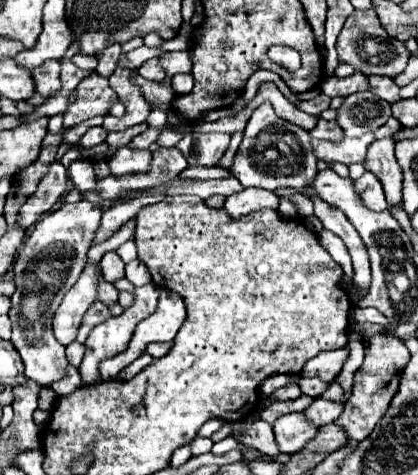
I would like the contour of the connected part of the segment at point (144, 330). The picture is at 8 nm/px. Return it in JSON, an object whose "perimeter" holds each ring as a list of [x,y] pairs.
{"perimeter":[[[161,289],[157,311],[137,325],[135,335],[133,335],[127,351],[101,363],[101,367],[99,367],[101,379],[115,379],[121,369],[125,369],[129,363],[133,363],[139,355],[145,353],[149,343],[173,341],[179,327],[183,325],[183,321],[185,321],[183,299],[173,291]]]}

